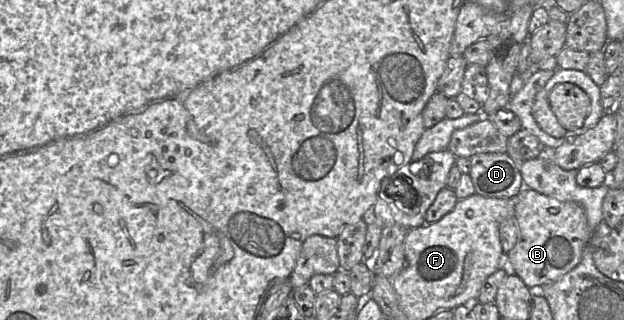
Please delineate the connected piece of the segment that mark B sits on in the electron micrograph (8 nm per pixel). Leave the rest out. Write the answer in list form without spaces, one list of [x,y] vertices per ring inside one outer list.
[[[532,189],[521,190],[512,199],[519,238],[505,257],[511,271],[532,288],[552,283],[576,267],[593,233],[584,208],[575,202],[560,201]]]

